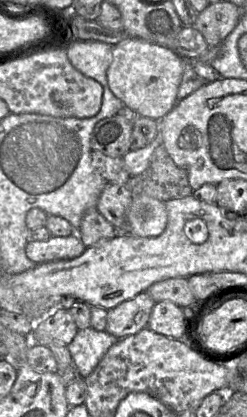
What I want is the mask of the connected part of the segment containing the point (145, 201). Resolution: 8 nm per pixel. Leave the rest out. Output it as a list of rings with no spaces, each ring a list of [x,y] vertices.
[[[134,195],[127,214],[128,232],[137,237],[157,237],[166,229],[165,203],[146,195]]]

